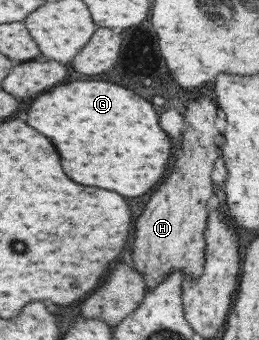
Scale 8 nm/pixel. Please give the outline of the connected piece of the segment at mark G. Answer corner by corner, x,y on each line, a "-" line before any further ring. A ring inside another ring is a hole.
63,82
57,88
37,95
31,106
25,110
27,124
47,136
55,148
59,150
61,164
65,174
83,184
83,186
97,186
105,190
115,190
121,196
141,196
145,192
151,192
165,176
165,170
169,170
169,158
171,158
171,142
167,134
159,128
157,112
153,106
143,100
141,96
133,94
131,90
111,84
111,82

